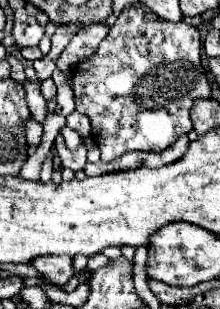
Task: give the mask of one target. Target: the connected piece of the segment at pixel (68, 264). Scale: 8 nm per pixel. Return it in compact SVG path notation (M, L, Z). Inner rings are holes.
M38 257L36 261L32 261L32 265L40 271L40 275L50 279L58 287L66 285L68 279L74 277L72 257Z

